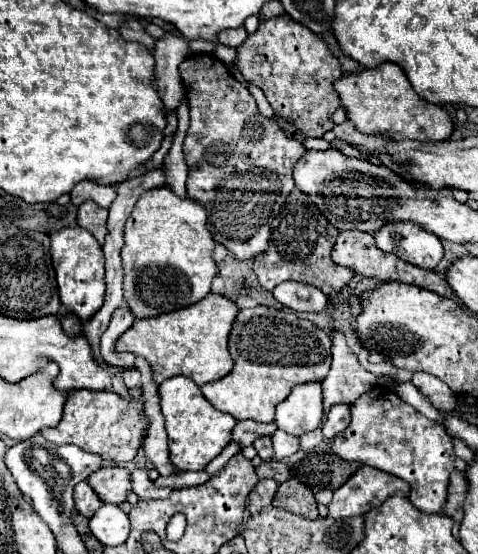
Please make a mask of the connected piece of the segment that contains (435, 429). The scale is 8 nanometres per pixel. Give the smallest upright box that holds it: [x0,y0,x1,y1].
[332,387,454,513]

